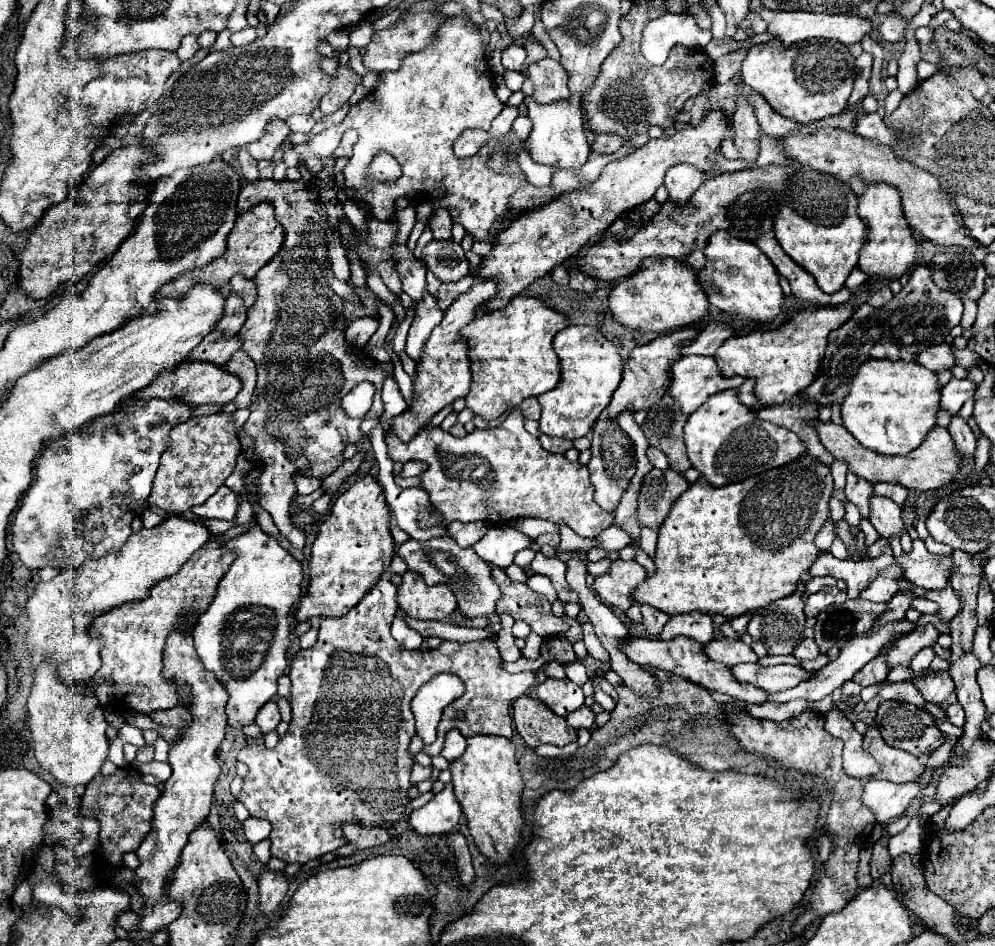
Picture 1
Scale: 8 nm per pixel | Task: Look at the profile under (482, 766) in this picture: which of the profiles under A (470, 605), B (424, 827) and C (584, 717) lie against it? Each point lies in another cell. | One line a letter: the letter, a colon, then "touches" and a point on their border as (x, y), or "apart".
A: apart
B: touches (457, 798)
C: apart

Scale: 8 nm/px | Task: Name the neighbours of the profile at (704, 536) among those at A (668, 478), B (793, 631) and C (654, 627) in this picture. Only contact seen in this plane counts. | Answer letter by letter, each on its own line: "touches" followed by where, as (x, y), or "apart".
A: touches (672, 507)
B: touches (779, 598)
C: touches (656, 608)

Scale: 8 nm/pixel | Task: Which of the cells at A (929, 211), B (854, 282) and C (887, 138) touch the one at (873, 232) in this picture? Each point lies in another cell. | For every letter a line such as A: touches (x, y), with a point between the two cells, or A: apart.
A: touches (901, 204)
B: touches (863, 272)
C: apart

